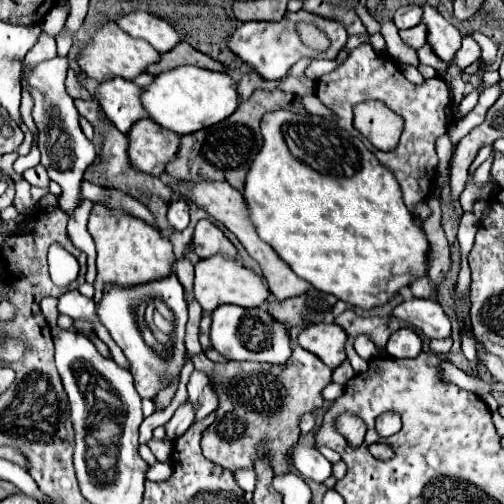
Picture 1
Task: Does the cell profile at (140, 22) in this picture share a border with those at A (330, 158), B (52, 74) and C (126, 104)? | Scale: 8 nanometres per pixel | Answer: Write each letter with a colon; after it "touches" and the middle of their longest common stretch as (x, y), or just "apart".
A: apart
B: apart
C: apart

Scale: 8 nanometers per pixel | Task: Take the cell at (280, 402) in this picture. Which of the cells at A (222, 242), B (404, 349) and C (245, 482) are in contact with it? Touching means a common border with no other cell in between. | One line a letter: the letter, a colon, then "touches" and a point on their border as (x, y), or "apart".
A: apart
B: apart
C: touches (242, 469)

